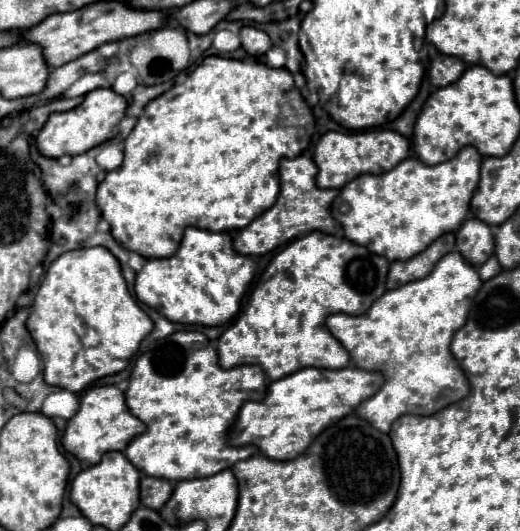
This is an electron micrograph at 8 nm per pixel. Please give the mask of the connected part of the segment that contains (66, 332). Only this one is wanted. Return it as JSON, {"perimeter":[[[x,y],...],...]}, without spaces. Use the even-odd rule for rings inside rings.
{"perimeter":[[[94,246],[70,250],[52,262],[26,328],[44,362],[44,380],[80,394],[92,382],[124,370],[154,322],[128,292],[120,262],[104,246]]]}

